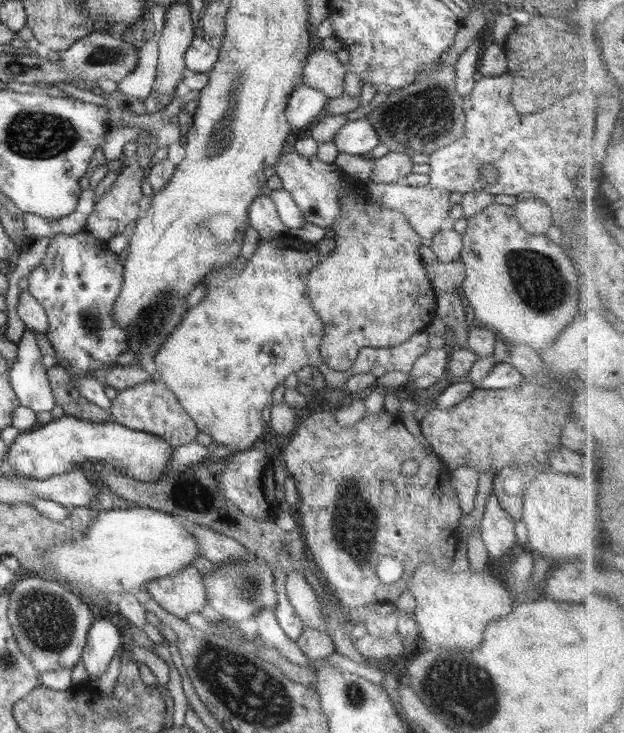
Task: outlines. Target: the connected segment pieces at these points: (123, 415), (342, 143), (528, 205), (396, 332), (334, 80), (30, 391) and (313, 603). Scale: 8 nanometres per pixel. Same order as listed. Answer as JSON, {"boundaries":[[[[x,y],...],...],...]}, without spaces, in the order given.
{"boundaries":[[[[148,380],[142,384],[118,391],[116,398],[111,400],[111,414],[114,422],[122,424],[125,428],[132,431],[148,432],[158,438],[168,442],[171,447],[177,447],[182,444],[189,444],[196,441],[196,435],[199,433],[197,425],[192,417],[182,408],[176,395],[160,380]]],[[[368,117],[348,120],[334,136],[332,142],[339,152],[369,157],[372,149],[380,143],[380,137]]],[[[522,199],[514,206],[519,225],[534,236],[553,235],[554,217],[551,208],[540,199]]],[[[358,180],[358,183],[362,187],[358,187],[353,195],[348,195],[341,204],[341,211],[337,221],[333,224],[333,230],[335,234],[336,246],[331,255],[326,256],[320,260],[319,263],[310,270],[307,280],[308,285],[308,298],[311,302],[311,306],[316,314],[320,316],[323,323],[323,338],[321,341],[320,357],[324,361],[324,365],[330,369],[339,372],[345,372],[354,365],[354,362],[358,360],[360,351],[368,348],[390,348],[400,346],[403,342],[410,340],[410,337],[415,333],[425,331],[431,324],[433,315],[439,312],[436,308],[436,296],[435,290],[430,285],[430,280],[426,277],[426,269],[424,268],[424,261],[420,257],[418,251],[422,242],[422,237],[416,234],[416,231],[410,226],[410,223],[405,219],[404,215],[400,212],[384,208],[380,206],[374,199],[369,197],[367,190],[364,188],[365,183]]],[[[316,49],[305,62],[303,84],[320,90],[328,99],[341,98],[347,71],[347,66],[338,59],[337,53]]],[[[26,329],[17,347],[18,360],[12,364],[8,377],[20,405],[36,413],[51,411],[56,405],[55,398],[36,334]]],[[[300,570],[288,572],[285,589],[289,601],[305,626],[327,634],[327,622],[325,622],[325,614],[321,610],[320,597],[308,584],[305,576],[300,574]]]]}

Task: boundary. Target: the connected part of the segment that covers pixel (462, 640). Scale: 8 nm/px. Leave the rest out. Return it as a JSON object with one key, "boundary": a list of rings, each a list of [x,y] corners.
{"boundary":[[[423,562],[416,568],[405,586],[412,592],[417,605],[414,616],[419,628],[419,637],[431,648],[458,648],[458,650],[474,650],[482,644],[482,632],[489,622],[509,615],[515,605],[514,598],[504,584],[491,575],[490,570],[483,572],[461,571],[453,573],[446,562]]]}

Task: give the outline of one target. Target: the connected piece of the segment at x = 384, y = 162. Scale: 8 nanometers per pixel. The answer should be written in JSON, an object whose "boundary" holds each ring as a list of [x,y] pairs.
{"boundary":[[[388,151],[380,158],[374,159],[372,171],[368,171],[368,180],[377,183],[402,183],[407,174],[412,172],[411,157],[407,154]]]}

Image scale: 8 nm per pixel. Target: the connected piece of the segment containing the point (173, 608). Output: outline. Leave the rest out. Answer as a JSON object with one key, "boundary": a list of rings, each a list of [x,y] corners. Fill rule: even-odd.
{"boundary":[[[190,564],[176,575],[151,581],[143,589],[165,611],[182,620],[192,612],[202,612],[207,604],[203,575]]]}

